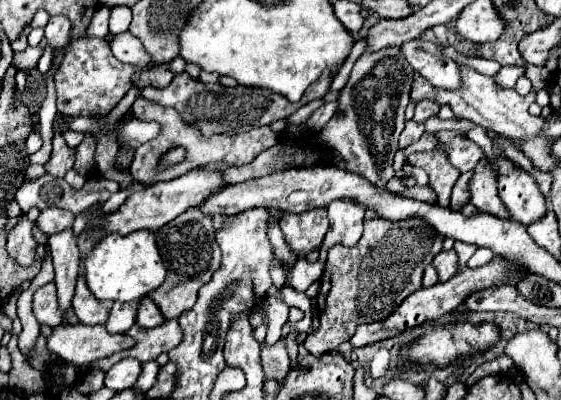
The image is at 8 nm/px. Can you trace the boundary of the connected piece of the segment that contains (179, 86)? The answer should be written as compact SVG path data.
M181 72L173 78L173 82L167 88L161 88L161 90L151 86L141 88L141 96L147 100L159 102L163 106L177 108L185 122L199 126L199 130L205 136L211 136L211 134L239 134L239 132L247 132L251 128L267 126L281 118L287 118L307 102L315 98L323 98L325 92L329 90L329 84L331 84L331 76L329 72L325 72L315 84L311 84L311 88L307 88L307 92L299 102L289 102L287 98L275 92L267 92L263 88L243 88L243 86L225 88L221 84L203 84L193 80L187 72Z

